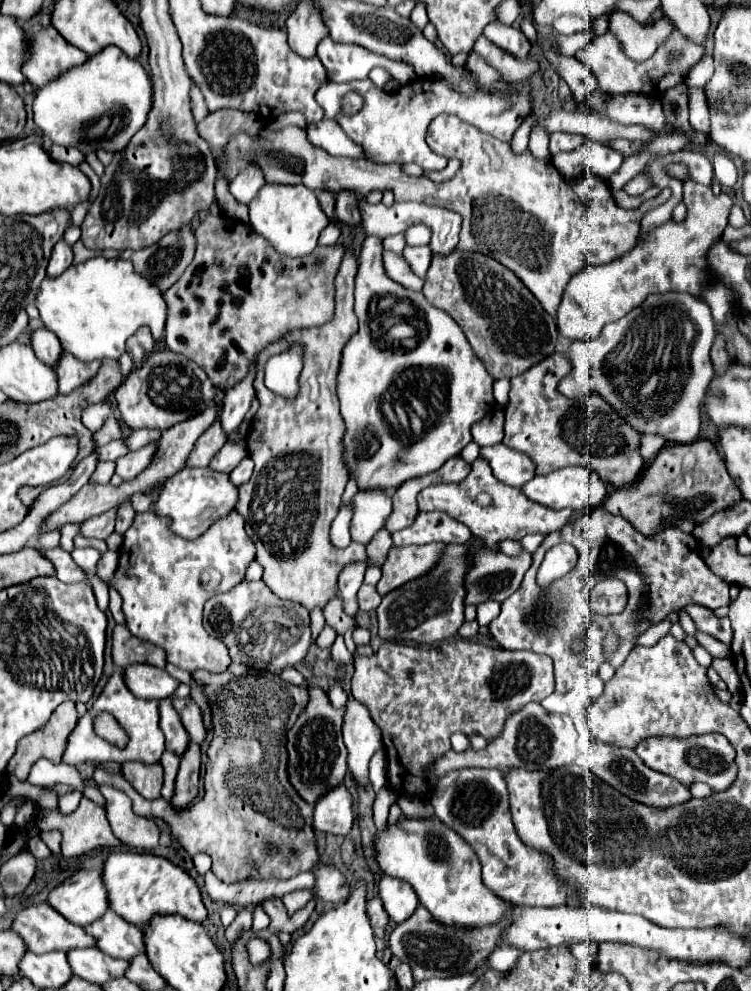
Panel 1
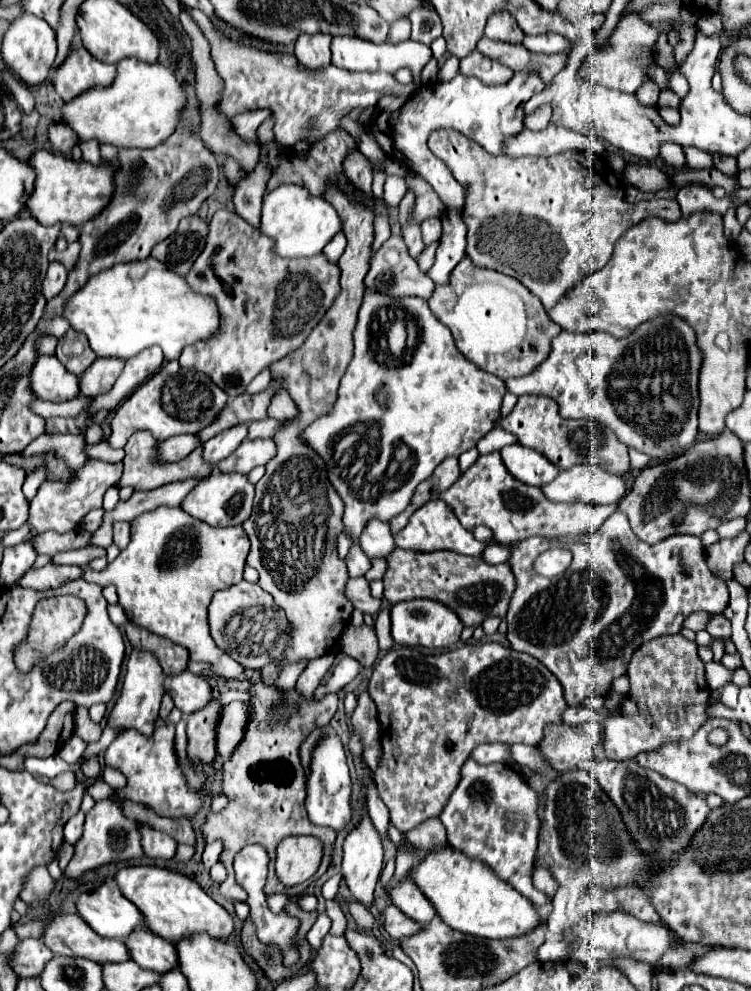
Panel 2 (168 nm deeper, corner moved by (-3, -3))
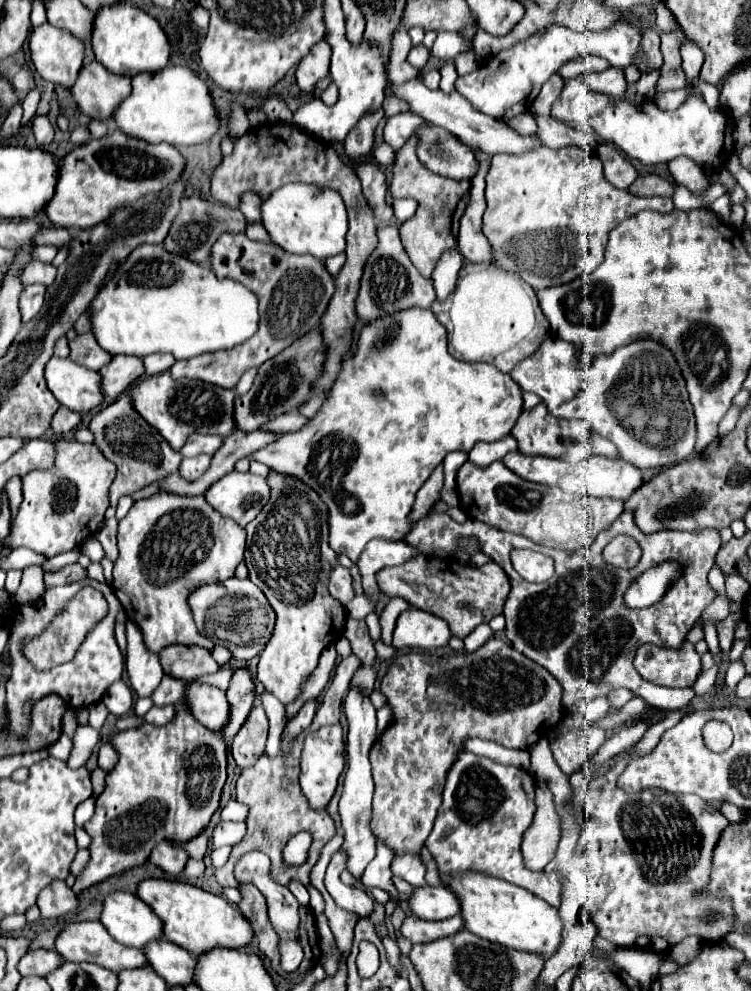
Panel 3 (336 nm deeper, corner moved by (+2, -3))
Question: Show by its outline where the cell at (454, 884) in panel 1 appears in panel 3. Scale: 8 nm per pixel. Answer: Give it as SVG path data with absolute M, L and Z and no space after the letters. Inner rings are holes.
M465 872L465 876L441 878L461 904L459 914L465 920L465 930L489 942L515 950L535 952L541 956L551 956L557 950L561 942L561 920L557 916L557 908L549 906L519 886L485 876L483 872Z

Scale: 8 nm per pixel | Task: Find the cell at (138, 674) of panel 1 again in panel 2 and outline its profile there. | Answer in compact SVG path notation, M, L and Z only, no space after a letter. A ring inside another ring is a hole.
M182 672L178 676L166 676L164 690L170 692L176 708L188 716L192 712L202 710L212 700L212 686L202 676L196 676L192 672Z

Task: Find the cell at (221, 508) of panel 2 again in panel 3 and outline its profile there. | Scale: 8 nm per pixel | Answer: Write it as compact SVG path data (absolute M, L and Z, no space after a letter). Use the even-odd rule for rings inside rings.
M229 472L205 490L205 500L225 518L231 518L245 528L263 508L269 498L269 486L265 478L251 472Z

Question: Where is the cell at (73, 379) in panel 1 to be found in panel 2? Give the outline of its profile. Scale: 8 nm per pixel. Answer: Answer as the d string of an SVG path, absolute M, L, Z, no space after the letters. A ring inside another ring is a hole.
M98 358L80 378L82 394L88 396L106 394L114 386L122 370L124 370L124 362L120 358Z

